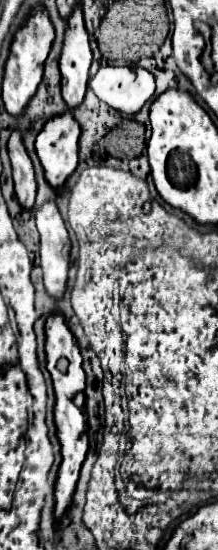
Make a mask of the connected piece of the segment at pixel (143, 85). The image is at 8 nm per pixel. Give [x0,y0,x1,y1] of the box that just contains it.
[89,66,155,116]

